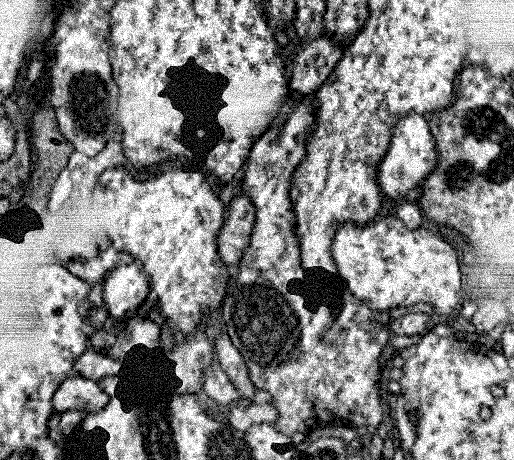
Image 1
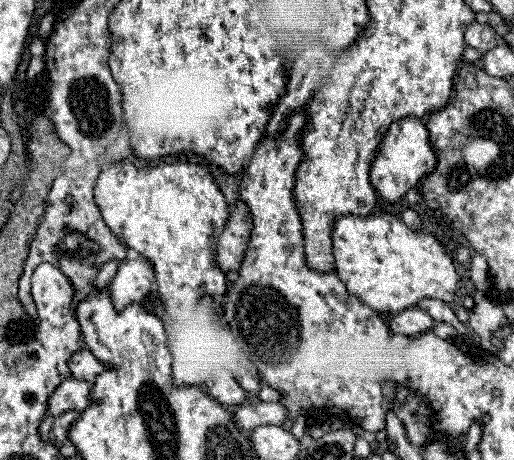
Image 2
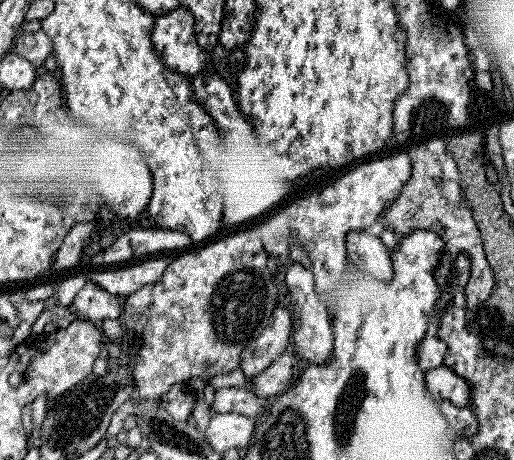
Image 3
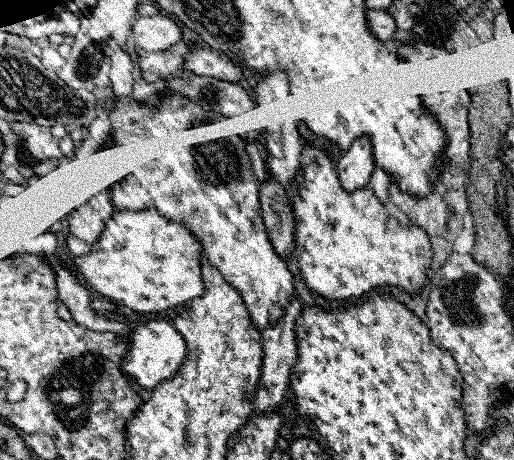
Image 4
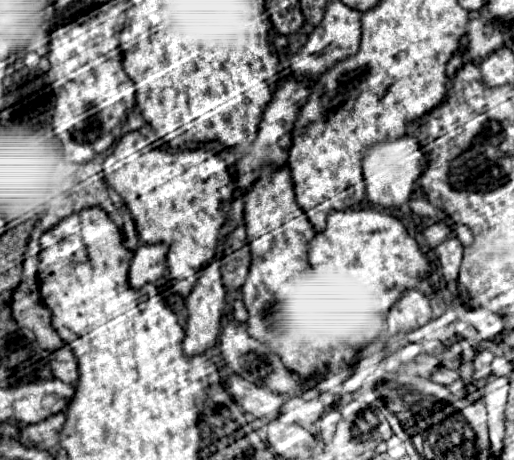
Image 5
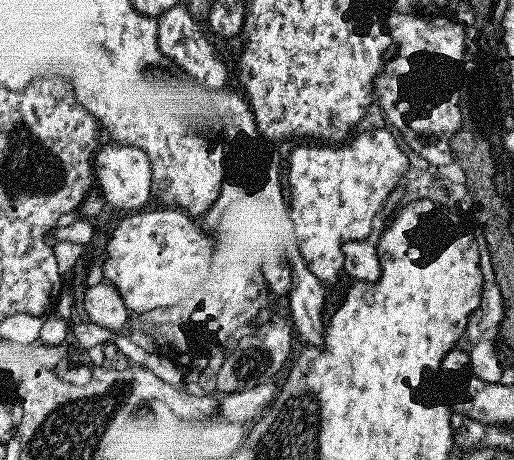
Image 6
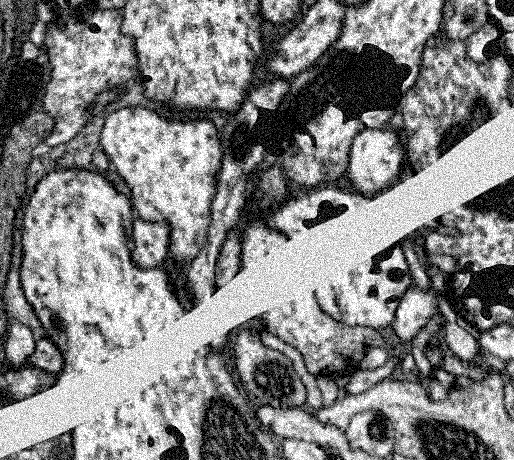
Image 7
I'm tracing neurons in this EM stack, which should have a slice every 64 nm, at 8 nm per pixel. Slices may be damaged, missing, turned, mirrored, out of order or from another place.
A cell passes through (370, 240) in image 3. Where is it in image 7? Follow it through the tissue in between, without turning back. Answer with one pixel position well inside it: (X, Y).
(151, 243)

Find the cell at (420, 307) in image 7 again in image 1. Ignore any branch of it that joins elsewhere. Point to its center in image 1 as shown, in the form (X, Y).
(416, 323)

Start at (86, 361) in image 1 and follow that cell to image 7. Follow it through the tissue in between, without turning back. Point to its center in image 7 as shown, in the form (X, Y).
(47, 357)

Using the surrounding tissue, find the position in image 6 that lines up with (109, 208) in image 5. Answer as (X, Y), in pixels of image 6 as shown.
(404, 208)

